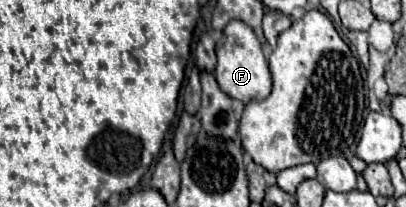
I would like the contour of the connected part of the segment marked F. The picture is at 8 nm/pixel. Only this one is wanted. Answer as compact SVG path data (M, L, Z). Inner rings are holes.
M230 20L224 30L222 30L222 38L216 42L216 68L214 68L214 76L220 84L220 88L230 96L236 98L244 104L248 104L250 100L262 100L270 94L272 90L272 78L270 78L270 70L268 70L268 62L262 54L262 46L254 34L254 30L244 24L242 20Z

